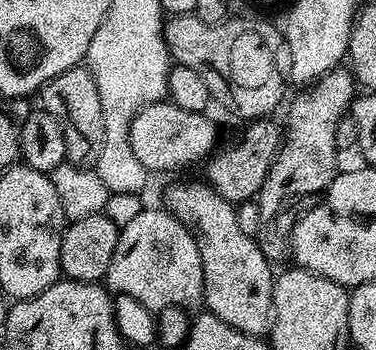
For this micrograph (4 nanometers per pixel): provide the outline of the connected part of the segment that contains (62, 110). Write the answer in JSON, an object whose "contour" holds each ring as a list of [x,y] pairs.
{"contour":[[[86,66],[65,69],[53,81],[49,81],[41,89],[43,95],[42,110],[48,111],[61,125],[65,133],[65,153],[67,162],[73,166],[94,168],[101,157],[101,149],[105,141],[105,117],[101,117],[101,97],[97,97],[97,85]]]}

